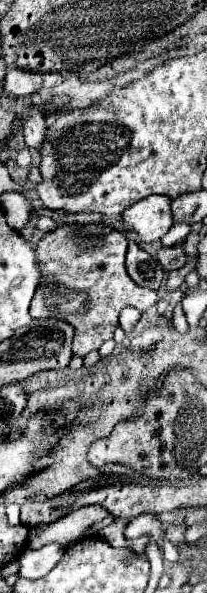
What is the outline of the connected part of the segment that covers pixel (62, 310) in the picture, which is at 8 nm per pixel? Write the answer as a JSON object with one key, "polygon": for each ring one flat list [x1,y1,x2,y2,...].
{"polygon":[[59,224,55,230,47,232,35,246,37,260,43,264,43,276,39,288,31,300,31,318,59,318,67,320,75,328,73,354,85,356,97,350,105,340,113,338,113,330,119,322,119,312,125,306,133,306,147,312,157,304,157,292,153,288,143,288,135,284,125,270,127,236,121,230,113,230,101,224]]}

